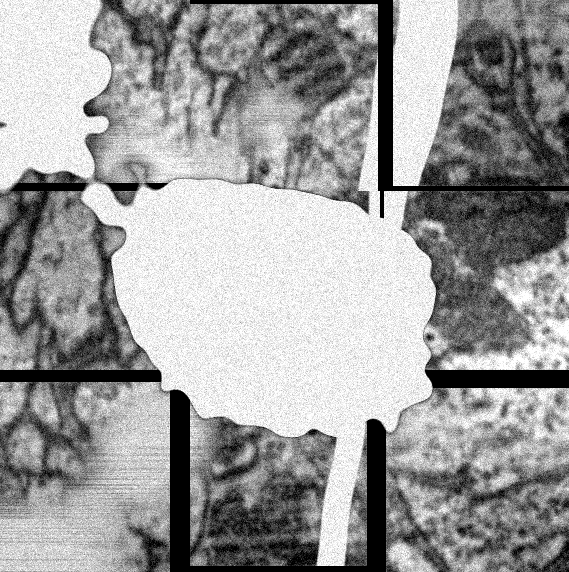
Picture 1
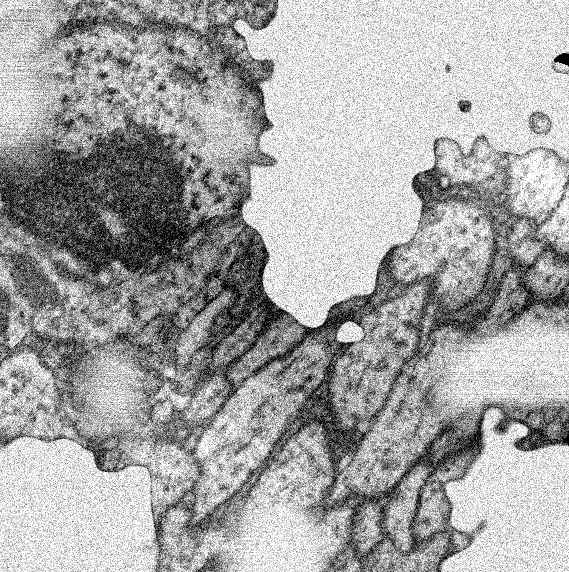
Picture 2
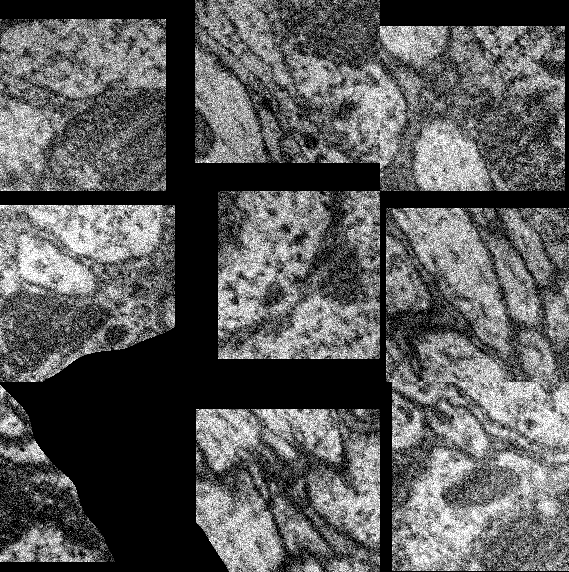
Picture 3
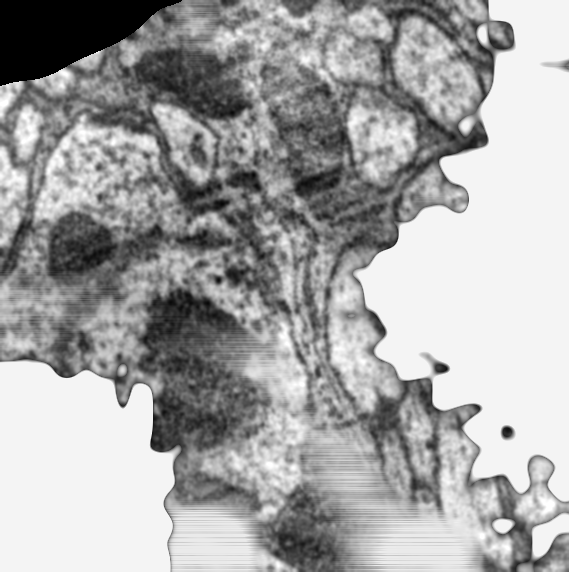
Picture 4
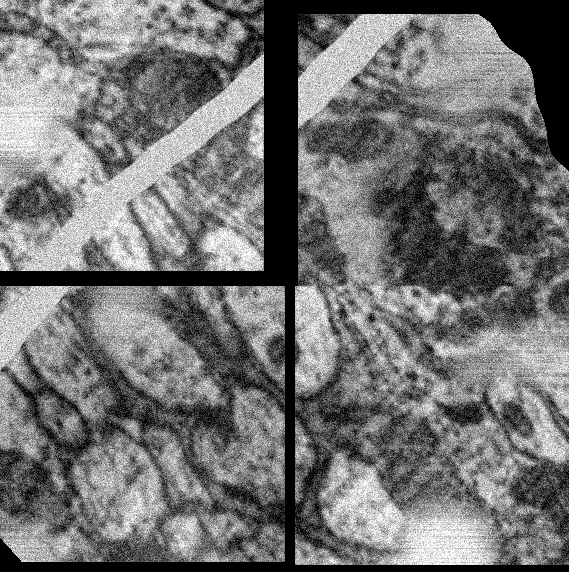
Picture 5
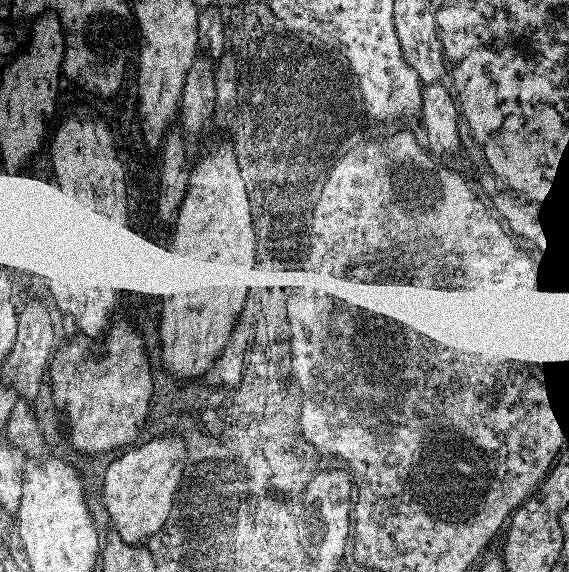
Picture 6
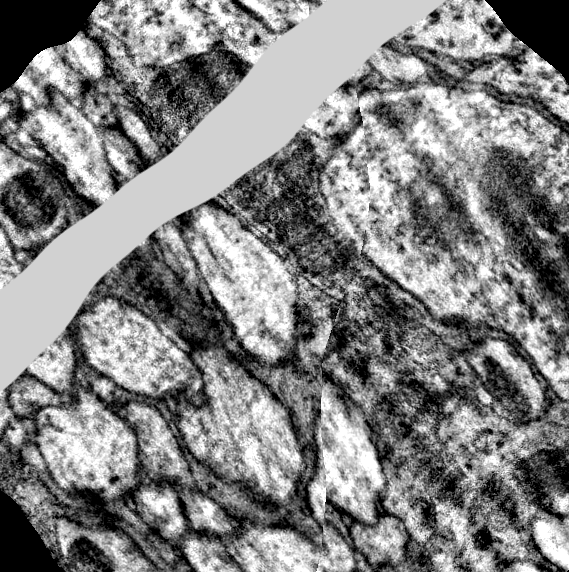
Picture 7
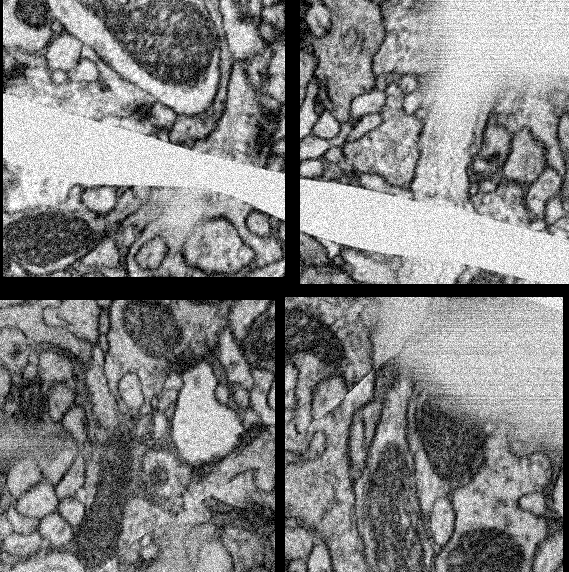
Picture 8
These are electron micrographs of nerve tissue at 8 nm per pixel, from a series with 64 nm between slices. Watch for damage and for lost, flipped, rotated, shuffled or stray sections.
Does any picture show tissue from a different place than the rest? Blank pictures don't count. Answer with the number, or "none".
8

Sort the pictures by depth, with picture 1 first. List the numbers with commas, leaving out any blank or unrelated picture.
1, 2, 3, 4, 5, 6, 7

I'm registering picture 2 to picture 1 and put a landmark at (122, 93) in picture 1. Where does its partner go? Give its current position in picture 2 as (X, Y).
(318, 519)

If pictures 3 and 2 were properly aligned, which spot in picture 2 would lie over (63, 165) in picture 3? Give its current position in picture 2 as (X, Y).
(155, 436)

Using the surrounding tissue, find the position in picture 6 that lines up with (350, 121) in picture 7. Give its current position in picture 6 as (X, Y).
(397, 132)

